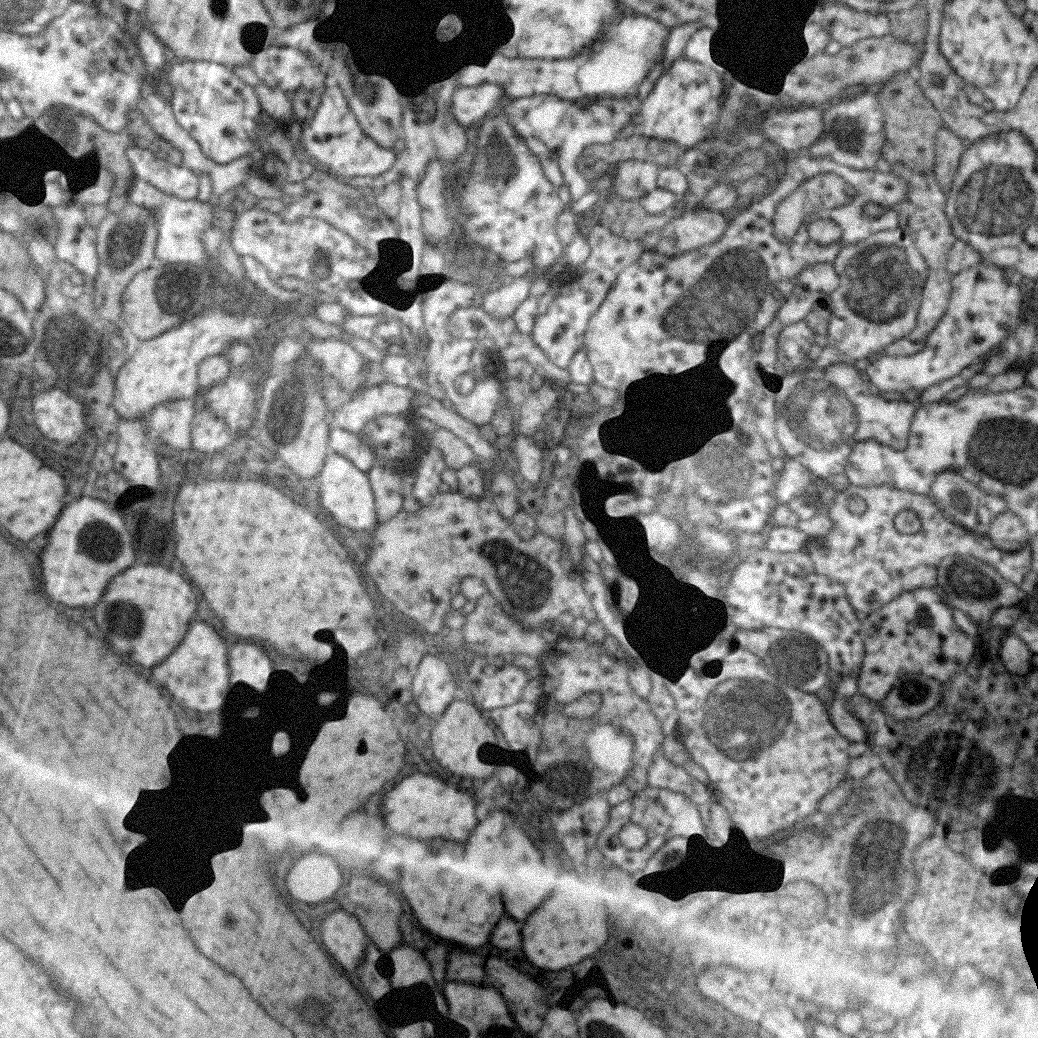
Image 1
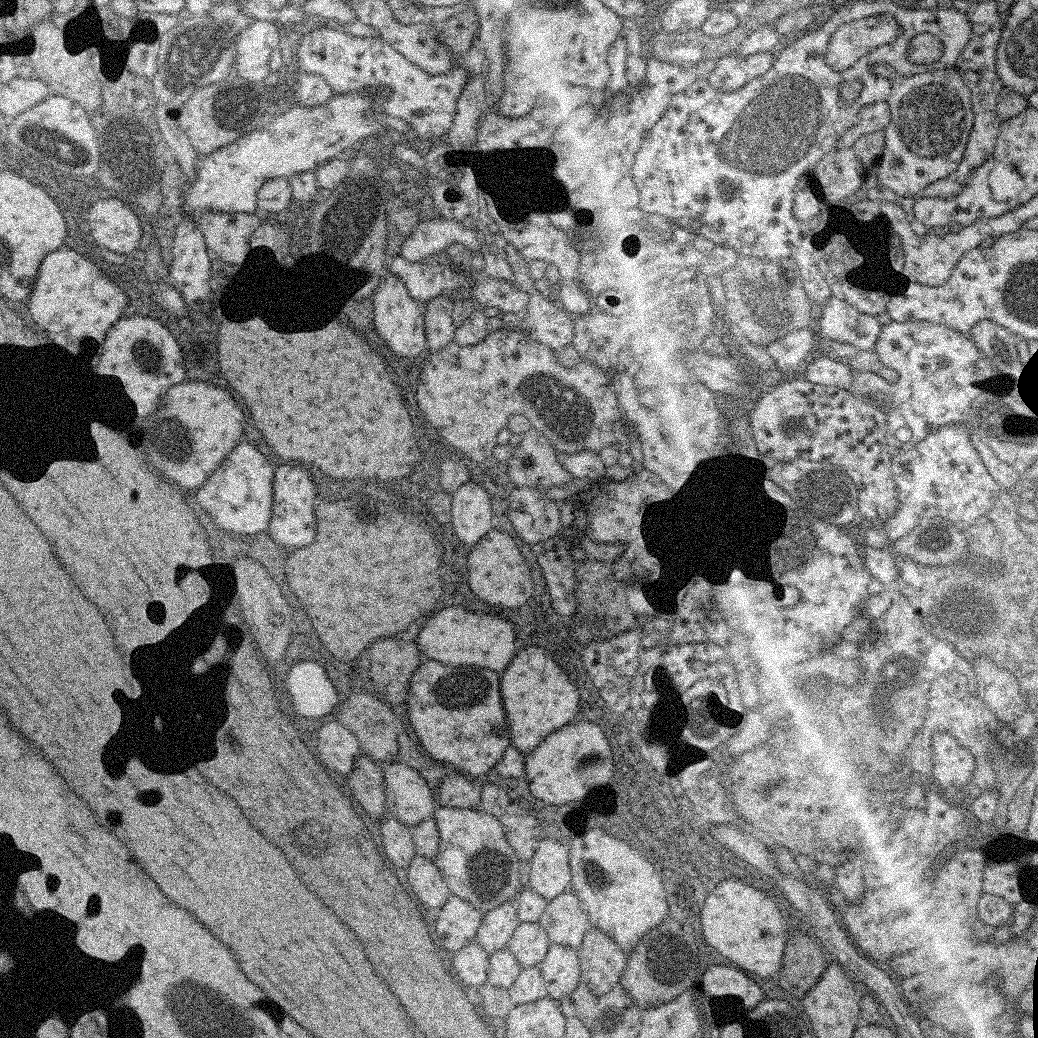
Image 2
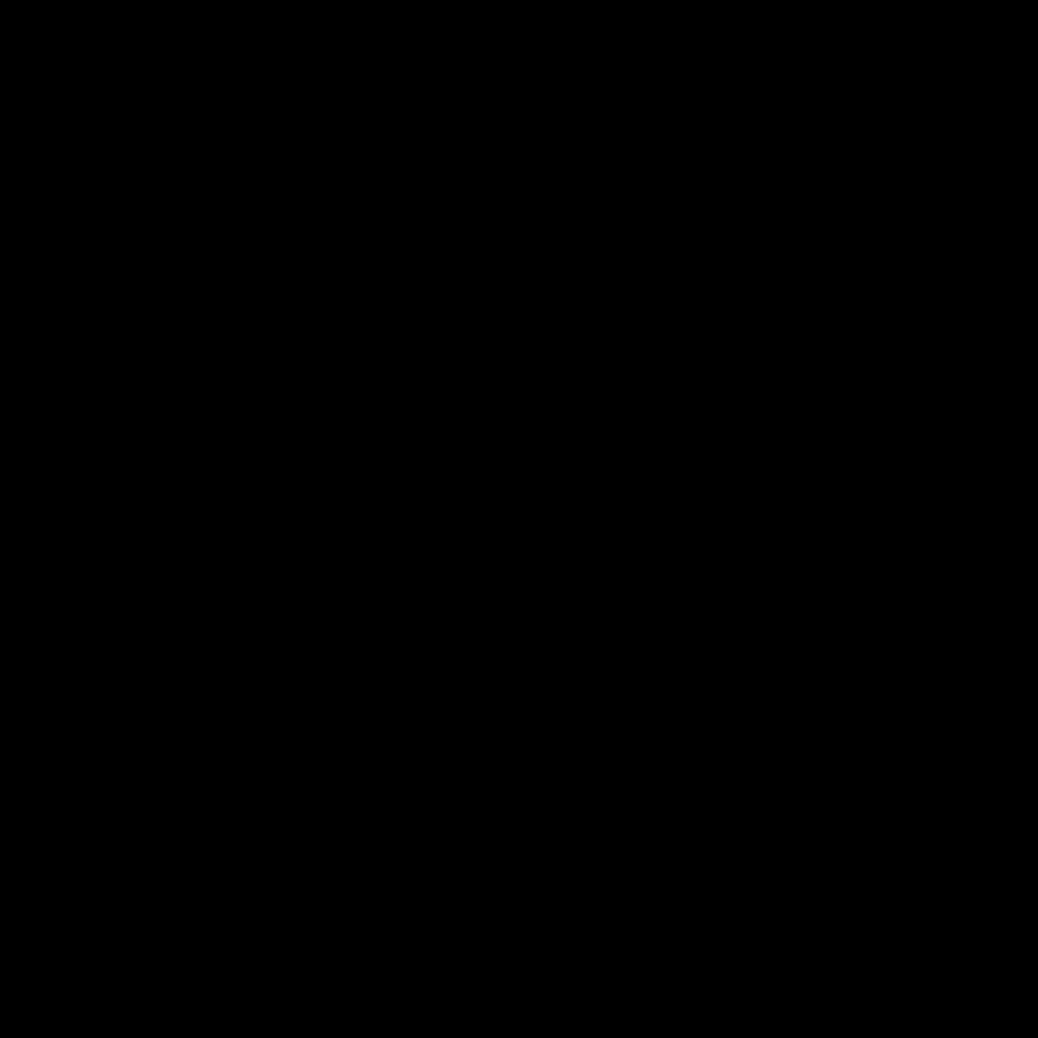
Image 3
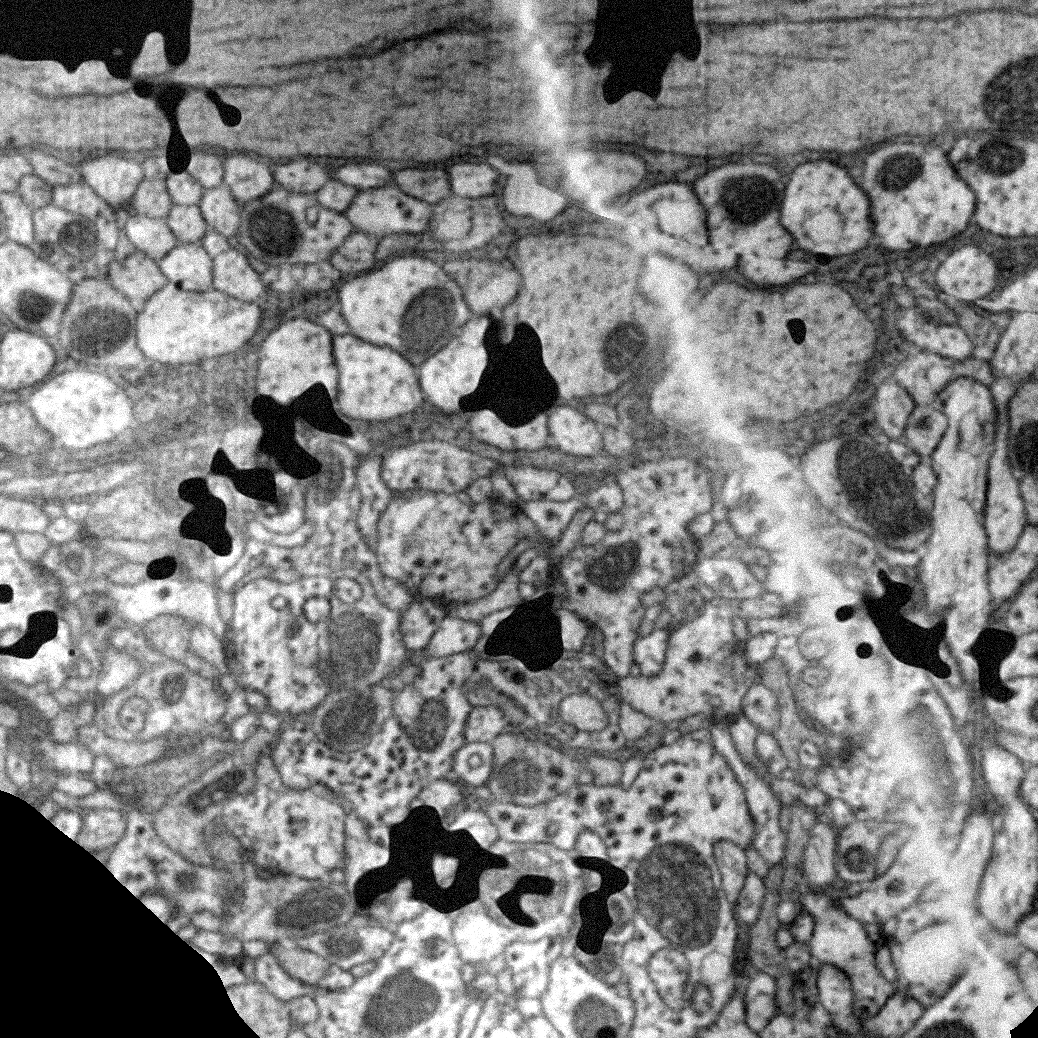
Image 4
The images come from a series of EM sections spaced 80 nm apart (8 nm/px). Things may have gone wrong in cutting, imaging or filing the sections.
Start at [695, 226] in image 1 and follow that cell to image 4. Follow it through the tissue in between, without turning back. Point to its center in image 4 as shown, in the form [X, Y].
[732, 862]

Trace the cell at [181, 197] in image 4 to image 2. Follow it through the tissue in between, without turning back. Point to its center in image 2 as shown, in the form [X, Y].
[503, 969]

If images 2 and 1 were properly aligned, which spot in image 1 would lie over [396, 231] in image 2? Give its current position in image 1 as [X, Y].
[341, 400]

